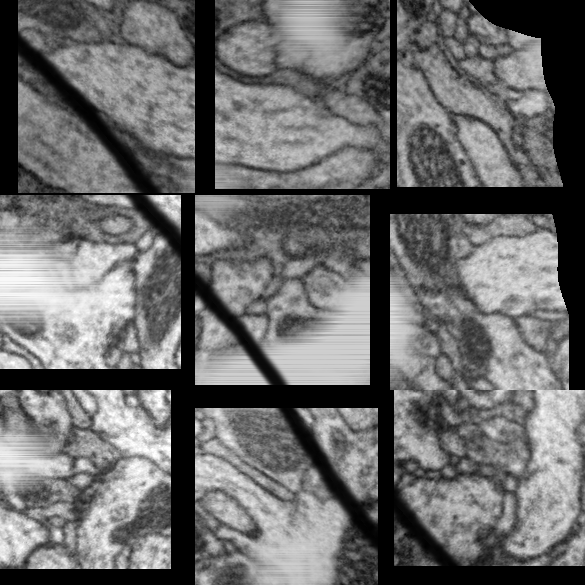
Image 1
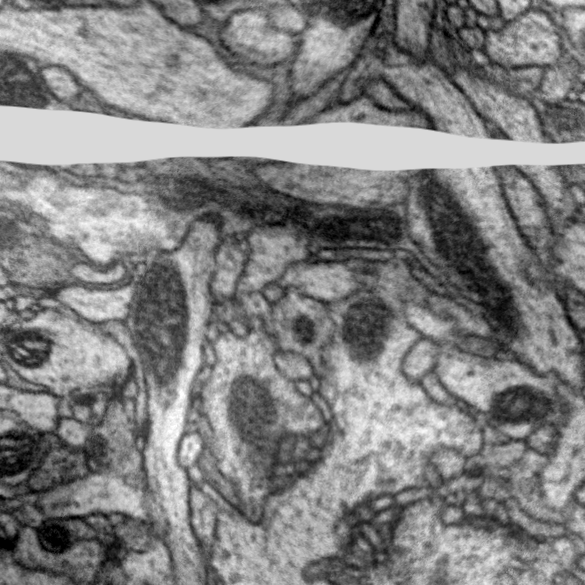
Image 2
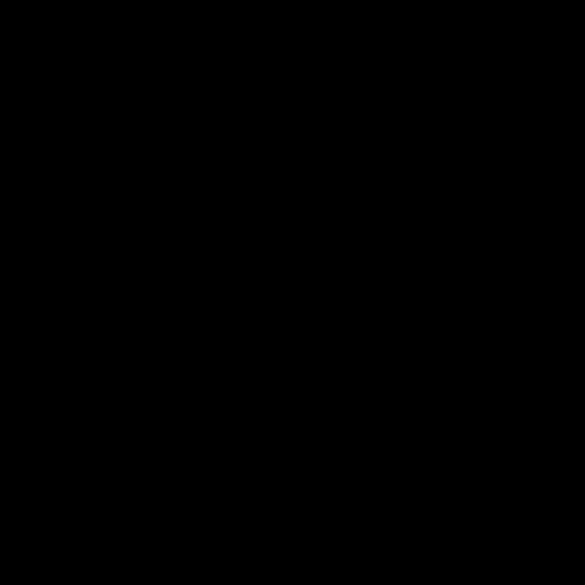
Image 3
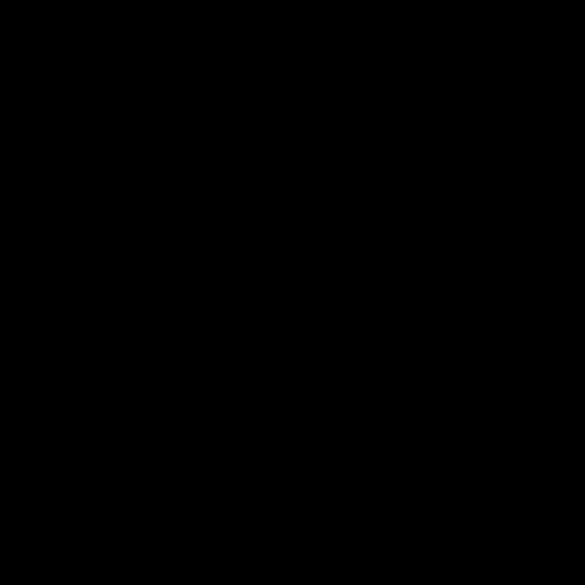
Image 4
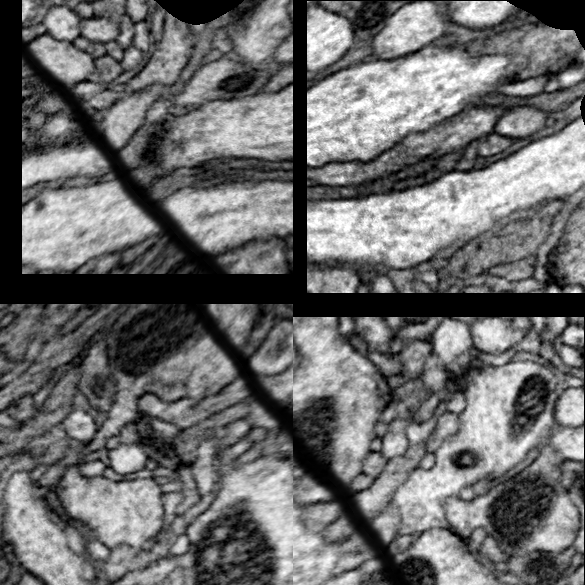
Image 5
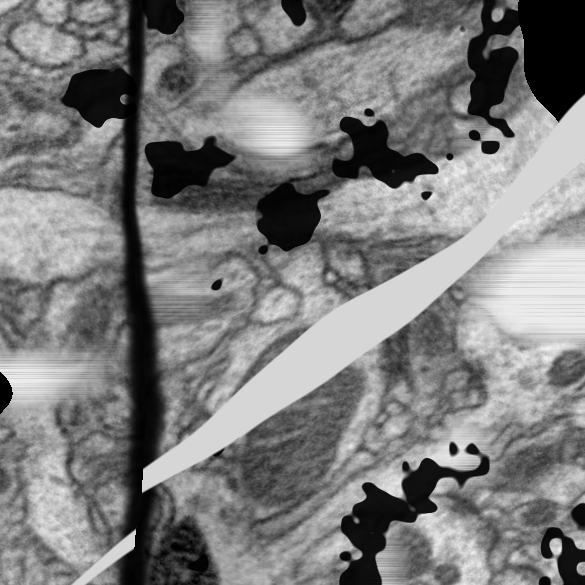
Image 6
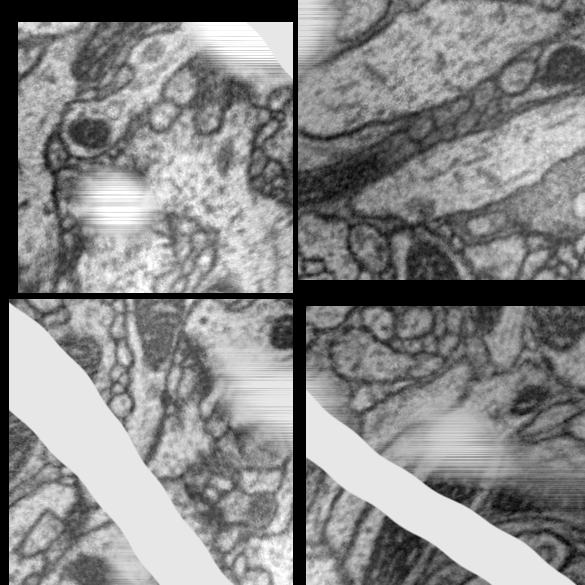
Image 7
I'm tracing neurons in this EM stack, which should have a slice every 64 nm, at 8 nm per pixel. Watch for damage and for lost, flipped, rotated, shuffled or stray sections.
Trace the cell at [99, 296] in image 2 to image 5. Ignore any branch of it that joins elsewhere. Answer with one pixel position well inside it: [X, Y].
[495, 336]

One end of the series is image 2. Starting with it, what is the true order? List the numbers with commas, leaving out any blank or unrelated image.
2, 7, 1, 6, 5

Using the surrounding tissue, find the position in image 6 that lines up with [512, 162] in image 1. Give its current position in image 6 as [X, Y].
[66, 139]

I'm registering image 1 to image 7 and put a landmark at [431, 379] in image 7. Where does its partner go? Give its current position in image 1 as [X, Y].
[467, 79]

